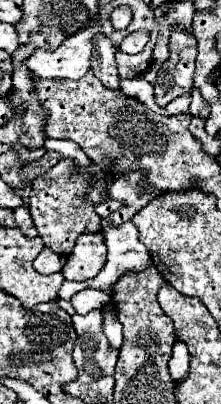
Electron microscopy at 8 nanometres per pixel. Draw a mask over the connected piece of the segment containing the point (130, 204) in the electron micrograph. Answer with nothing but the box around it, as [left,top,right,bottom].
[108,171,158,223]

